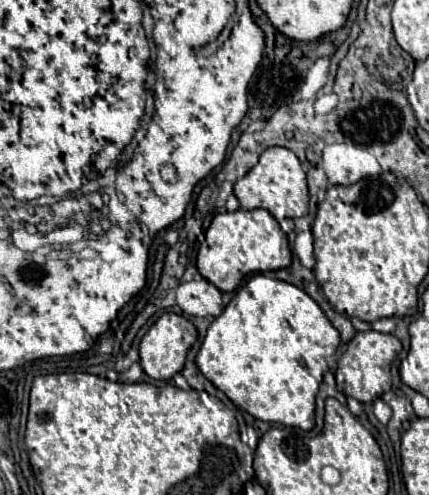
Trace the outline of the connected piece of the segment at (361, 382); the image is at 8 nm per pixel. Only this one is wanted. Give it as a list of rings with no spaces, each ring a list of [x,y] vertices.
[[[374,330],[356,332],[356,336],[348,342],[346,352],[338,360],[336,370],[338,390],[344,392],[346,396],[356,398],[358,402],[374,402],[378,396],[390,390],[390,366],[400,350],[402,344],[394,334],[382,334]]]

